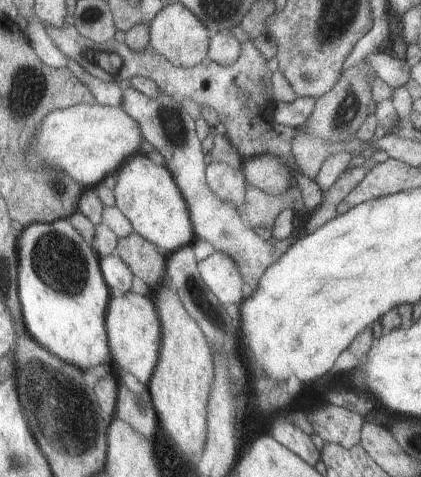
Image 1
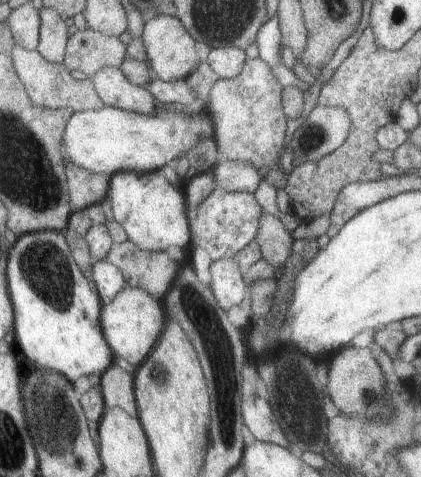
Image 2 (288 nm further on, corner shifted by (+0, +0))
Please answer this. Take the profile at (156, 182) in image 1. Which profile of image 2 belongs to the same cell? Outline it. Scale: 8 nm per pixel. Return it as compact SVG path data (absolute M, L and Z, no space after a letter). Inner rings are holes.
M119 172L111 180L109 198L113 204L113 216L129 234L129 240L139 244L145 252L151 250L169 250L169 248L185 248L189 244L189 228L185 216L185 202L181 192L177 192L165 178L147 172Z

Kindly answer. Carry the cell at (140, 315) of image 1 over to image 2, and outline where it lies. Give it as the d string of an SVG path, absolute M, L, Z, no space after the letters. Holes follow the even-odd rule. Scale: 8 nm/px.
M127 286L111 302L111 306L103 308L103 328L107 332L107 342L115 350L115 358L123 358L135 368L139 368L145 362L145 358L151 354L151 348L163 330L161 304L143 288Z

